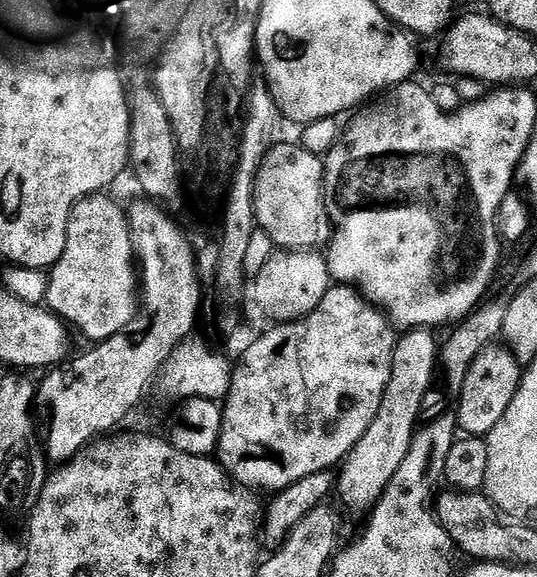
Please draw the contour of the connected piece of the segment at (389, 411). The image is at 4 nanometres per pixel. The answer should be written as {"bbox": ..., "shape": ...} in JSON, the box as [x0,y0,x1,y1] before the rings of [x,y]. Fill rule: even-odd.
{"bbox":[334,329,438,512],"shape":[[[412,329],[397,338],[396,347],[392,350],[390,381],[386,385],[382,405],[378,405],[378,417],[374,417],[374,421],[370,421],[370,429],[366,429],[366,433],[362,433],[362,437],[354,445],[352,452],[344,458],[343,464],[339,468],[340,475],[338,471],[338,478],[334,483],[338,495],[340,491],[341,501],[352,511],[371,512],[382,497],[386,485],[390,485],[390,477],[394,477],[394,473],[398,473],[402,461],[406,461],[406,453],[410,453],[412,439],[416,435],[418,424],[422,419],[424,398],[426,393],[433,390],[434,387],[432,374],[435,371],[437,374],[438,371],[438,341],[436,343],[436,339],[432,335],[435,334],[428,329]]]}

